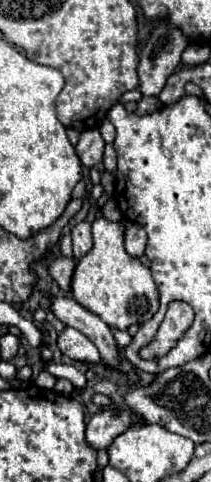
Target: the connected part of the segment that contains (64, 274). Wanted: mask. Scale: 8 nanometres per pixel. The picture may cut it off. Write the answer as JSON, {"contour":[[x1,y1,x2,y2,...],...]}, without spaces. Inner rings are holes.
{"contour":[[56,258,50,266,50,276,58,282,58,286,68,294,72,292,72,276,74,276,74,268,76,268,76,260,74,258]]}

